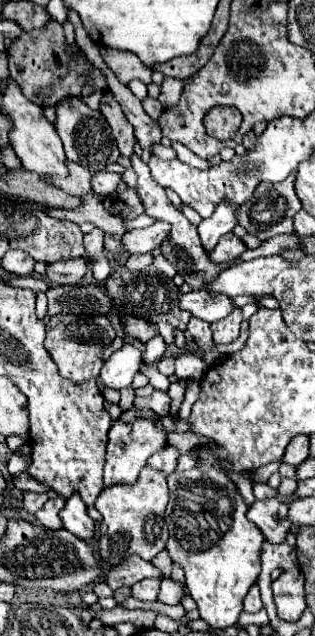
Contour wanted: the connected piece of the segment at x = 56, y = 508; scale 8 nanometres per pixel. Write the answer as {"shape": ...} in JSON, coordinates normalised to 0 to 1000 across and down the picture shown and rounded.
{"shape":[[[162,783],[137,792],[130,802],[111,805],[111,814],[117,821],[137,827],[137,830],[156,830],[156,833],[187,833],[200,830],[200,821],[187,818],[187,805],[200,802],[206,796],[206,786],[200,783]]]}

